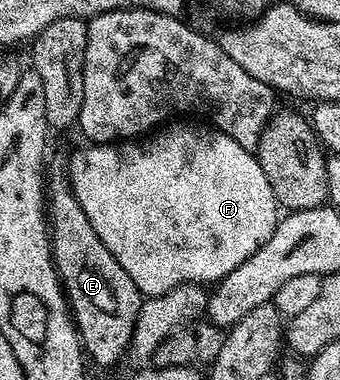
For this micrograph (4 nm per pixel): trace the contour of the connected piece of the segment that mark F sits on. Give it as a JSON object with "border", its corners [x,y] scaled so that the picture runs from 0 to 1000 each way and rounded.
{"border":[[[515,334],[506,345],[471,342],[441,361],[412,363],[406,371],[362,371],[341,382],[335,374],[312,376],[271,374],[268,387],[232,387],[209,408],[209,450],[203,447],[203,479],[209,511],[221,516],[226,539],[250,555],[250,571],[274,603],[285,603],[285,624],[309,634],[309,655],[344,676],[356,708],[391,729],[391,750],[403,750],[412,776],[441,782],[447,776],[482,776],[491,766],[506,766],[512,755],[529,755],[538,745],[579,745],[588,750],[629,750],[647,734],[662,732],[709,687],[721,687],[791,624],[809,611],[809,589],[826,574],[826,547],[809,532],[803,497],[791,497],[791,476],[768,445],[759,416],[741,400],[721,395],[685,361],[674,361],[662,347],[641,339],[624,342],[624,355],[606,355],[597,345],[571,345],[562,334]]]}

